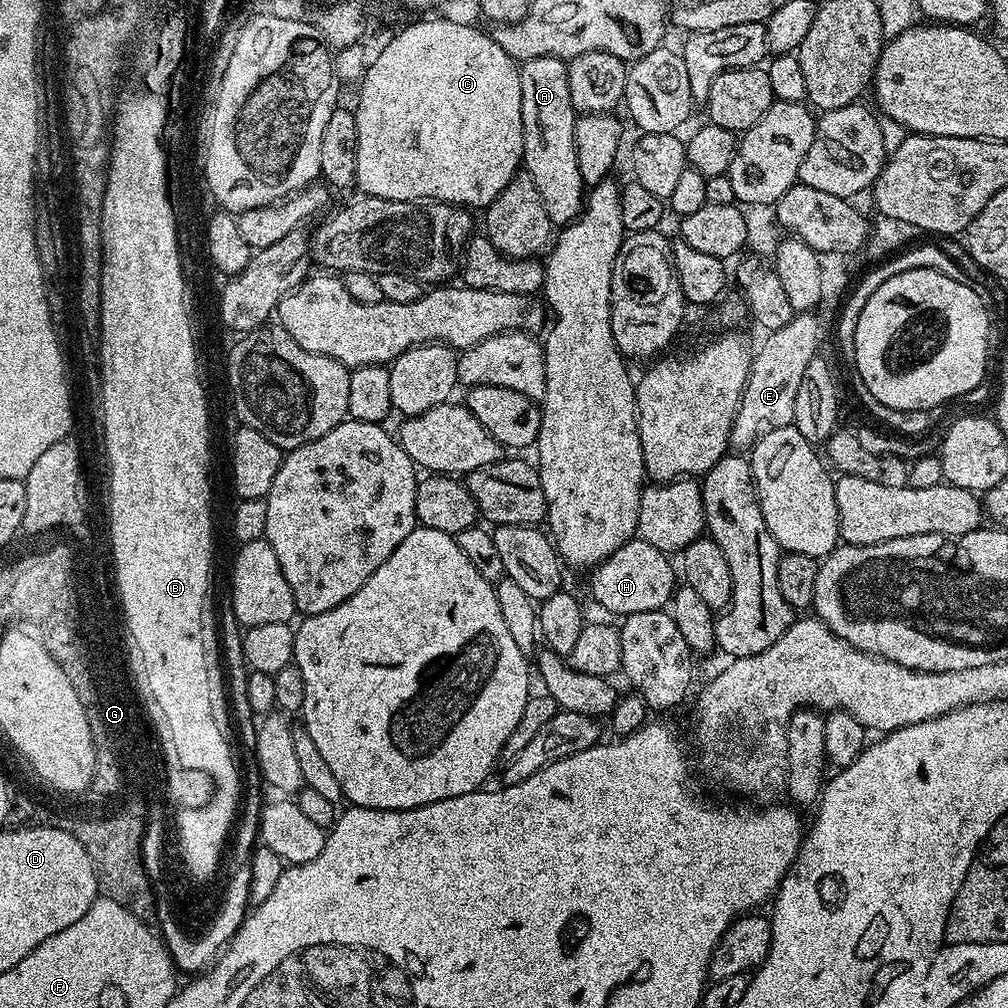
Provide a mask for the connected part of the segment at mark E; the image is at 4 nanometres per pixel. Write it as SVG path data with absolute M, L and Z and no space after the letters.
M801 312L780 330L767 333L760 344L760 349L755 349L752 357L752 365L748 371L748 381L742 390L740 405L736 411L736 417L730 430L730 444L736 450L748 450L757 440L775 428L787 428L794 418L794 398L798 398L798 385L802 383L802 373L806 366L818 355L818 343L816 335L820 332L820 324L815 320L812 312Z

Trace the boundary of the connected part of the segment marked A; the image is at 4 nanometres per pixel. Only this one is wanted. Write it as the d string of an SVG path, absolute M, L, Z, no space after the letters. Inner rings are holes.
M543 56L523 61L519 65L522 82L522 146L524 147L523 171L534 178L534 186L538 186L538 194L542 194L542 206L546 206L546 214L550 214L553 226L567 226L579 217L584 210L586 185L578 170L578 154L576 153L576 122L578 113L570 100L568 65L557 56Z

